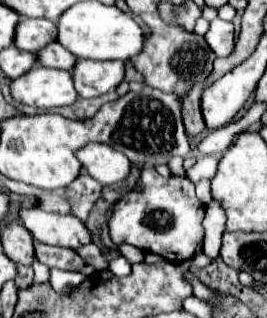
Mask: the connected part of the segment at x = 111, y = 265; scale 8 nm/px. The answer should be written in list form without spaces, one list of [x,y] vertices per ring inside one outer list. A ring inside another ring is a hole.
[[[116,257],[112,261],[108,261],[108,269],[118,275],[118,277],[124,277],[130,273],[130,263],[124,259],[124,257]]]

